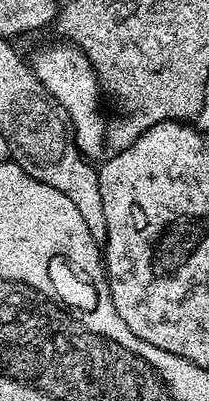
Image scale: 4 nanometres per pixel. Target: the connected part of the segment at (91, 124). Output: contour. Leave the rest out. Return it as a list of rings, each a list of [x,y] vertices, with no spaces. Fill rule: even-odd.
[[[70,43],[59,44],[63,45],[47,45],[44,49],[37,50],[35,58],[30,58],[29,64],[37,75],[39,82],[47,88],[47,93],[57,102],[59,108],[67,114],[71,122],[71,128],[75,134],[75,141],[79,144],[79,150],[81,150],[84,157],[95,159],[95,156],[97,156],[102,149],[105,149],[105,138],[109,124],[108,118],[106,116],[103,118],[102,115],[99,114],[99,93],[101,97],[99,77],[93,71],[93,67],[89,63],[87,56],[75,45]]]

